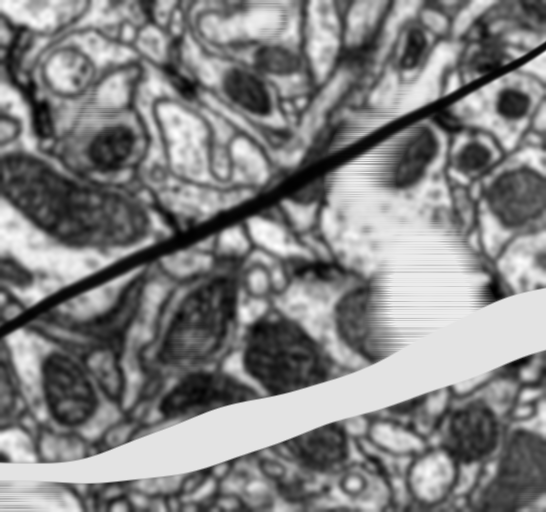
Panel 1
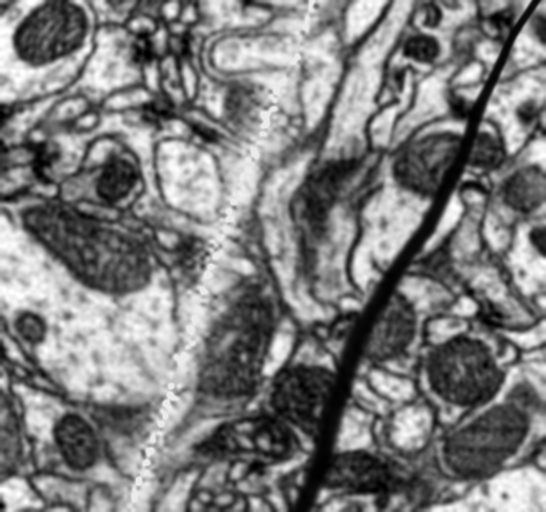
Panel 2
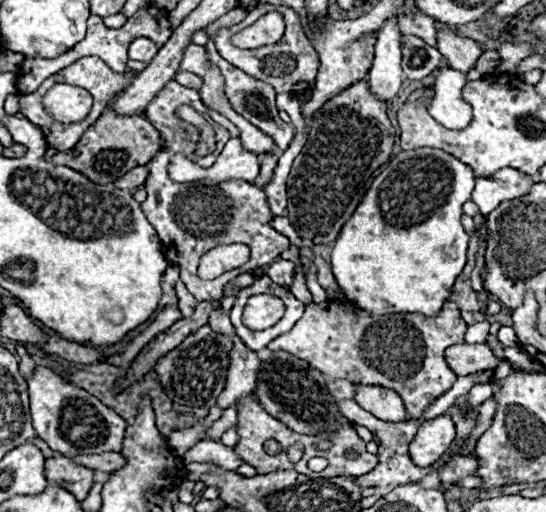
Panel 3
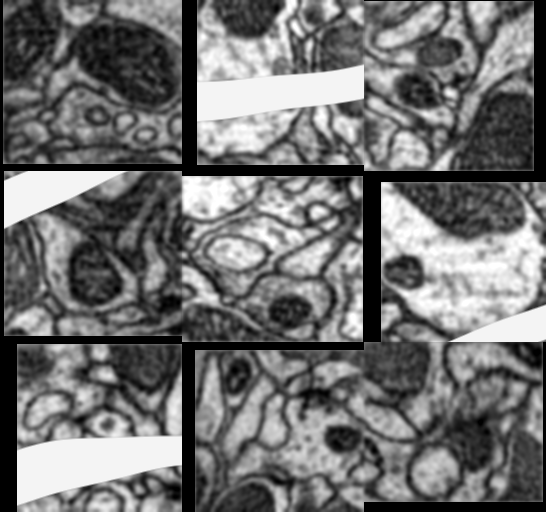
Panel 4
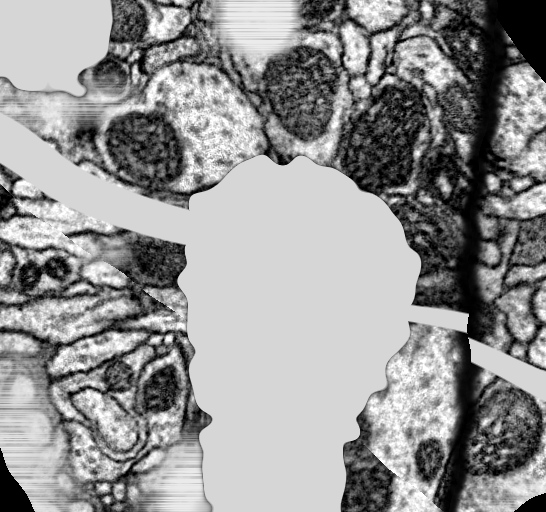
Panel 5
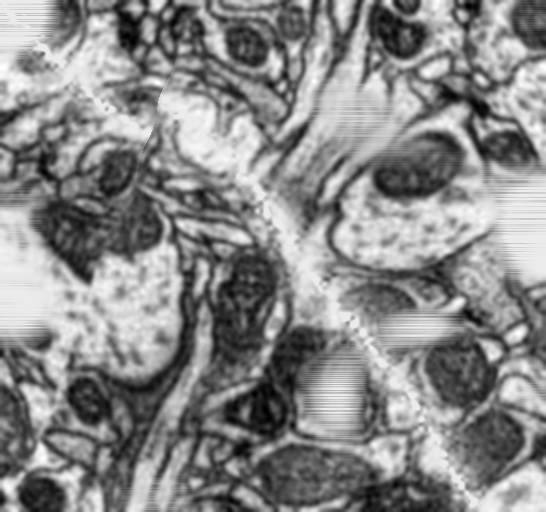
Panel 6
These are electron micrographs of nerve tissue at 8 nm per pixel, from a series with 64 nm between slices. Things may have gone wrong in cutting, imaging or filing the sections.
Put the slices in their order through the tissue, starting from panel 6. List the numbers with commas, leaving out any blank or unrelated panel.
6, 2, 5, 1, 4, 3

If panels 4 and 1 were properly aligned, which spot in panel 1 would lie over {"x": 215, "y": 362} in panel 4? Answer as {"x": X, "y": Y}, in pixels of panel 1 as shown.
{"x": 393, "y": 41}

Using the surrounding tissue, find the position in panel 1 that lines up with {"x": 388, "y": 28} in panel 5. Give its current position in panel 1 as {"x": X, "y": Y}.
{"x": 407, "y": 483}

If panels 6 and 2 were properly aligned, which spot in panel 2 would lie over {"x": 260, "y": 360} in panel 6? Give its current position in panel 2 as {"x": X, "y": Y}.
{"x": 259, "y": 393}

